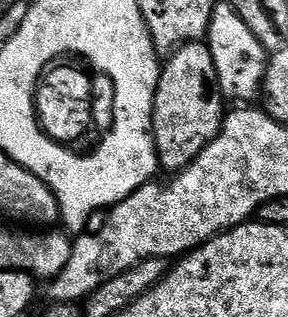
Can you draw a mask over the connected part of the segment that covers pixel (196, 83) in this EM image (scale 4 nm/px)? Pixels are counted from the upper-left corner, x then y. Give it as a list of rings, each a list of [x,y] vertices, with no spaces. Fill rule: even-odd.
[[[189,41],[186,45],[180,45],[162,62],[151,116],[151,132],[155,139],[155,153],[159,156],[160,170],[168,169],[168,174],[171,175],[178,173],[180,169],[189,167],[189,163],[193,163],[193,159],[197,159],[197,155],[201,155],[201,151],[205,151],[205,147],[213,143],[213,139],[223,126],[225,116],[223,104],[225,98],[219,92],[219,80],[217,71],[213,67],[213,55],[206,43]]]

